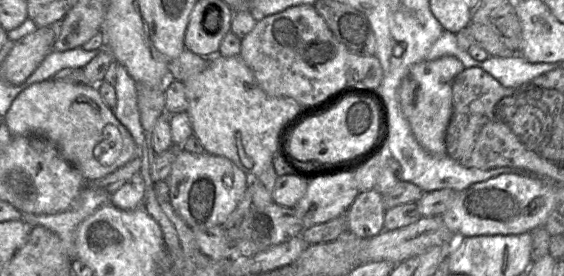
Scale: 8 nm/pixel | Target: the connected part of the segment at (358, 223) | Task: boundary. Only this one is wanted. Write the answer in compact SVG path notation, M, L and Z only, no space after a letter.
M375 189L359 192L345 213L348 230L360 238L372 238L384 230L385 207Z

